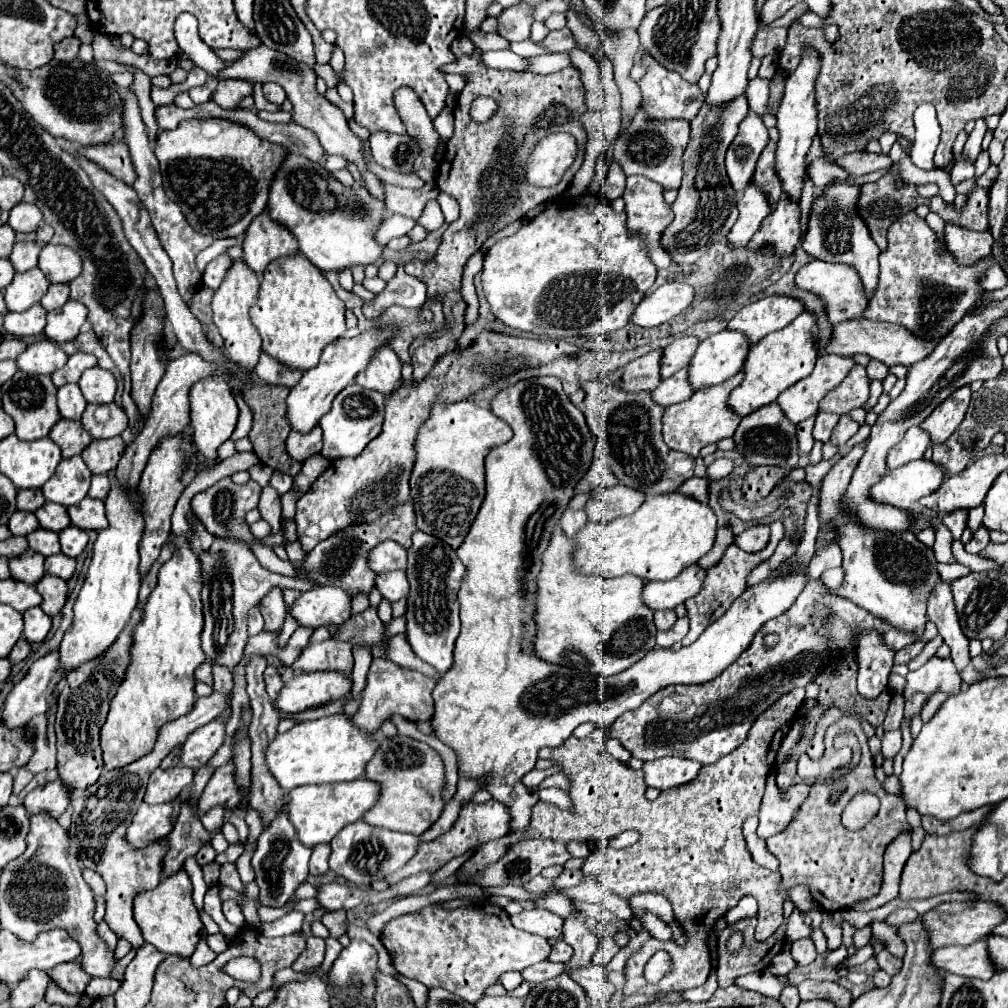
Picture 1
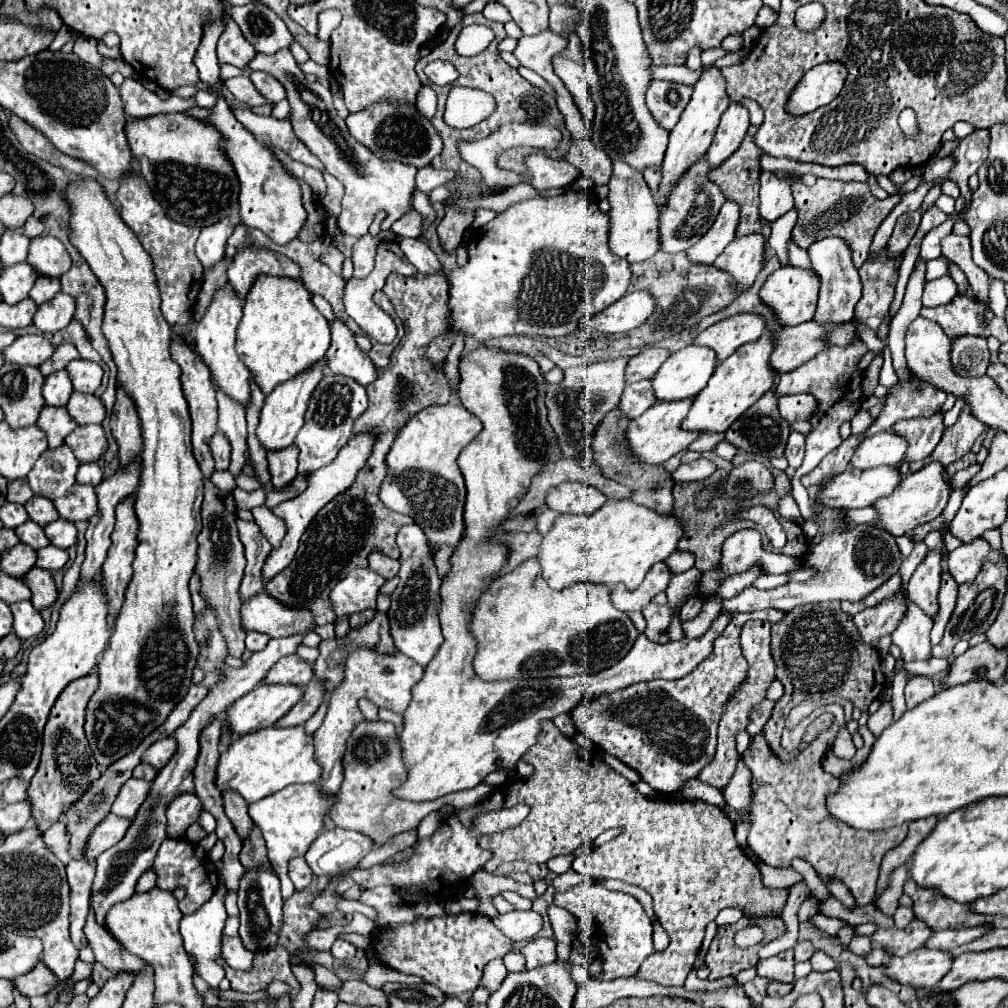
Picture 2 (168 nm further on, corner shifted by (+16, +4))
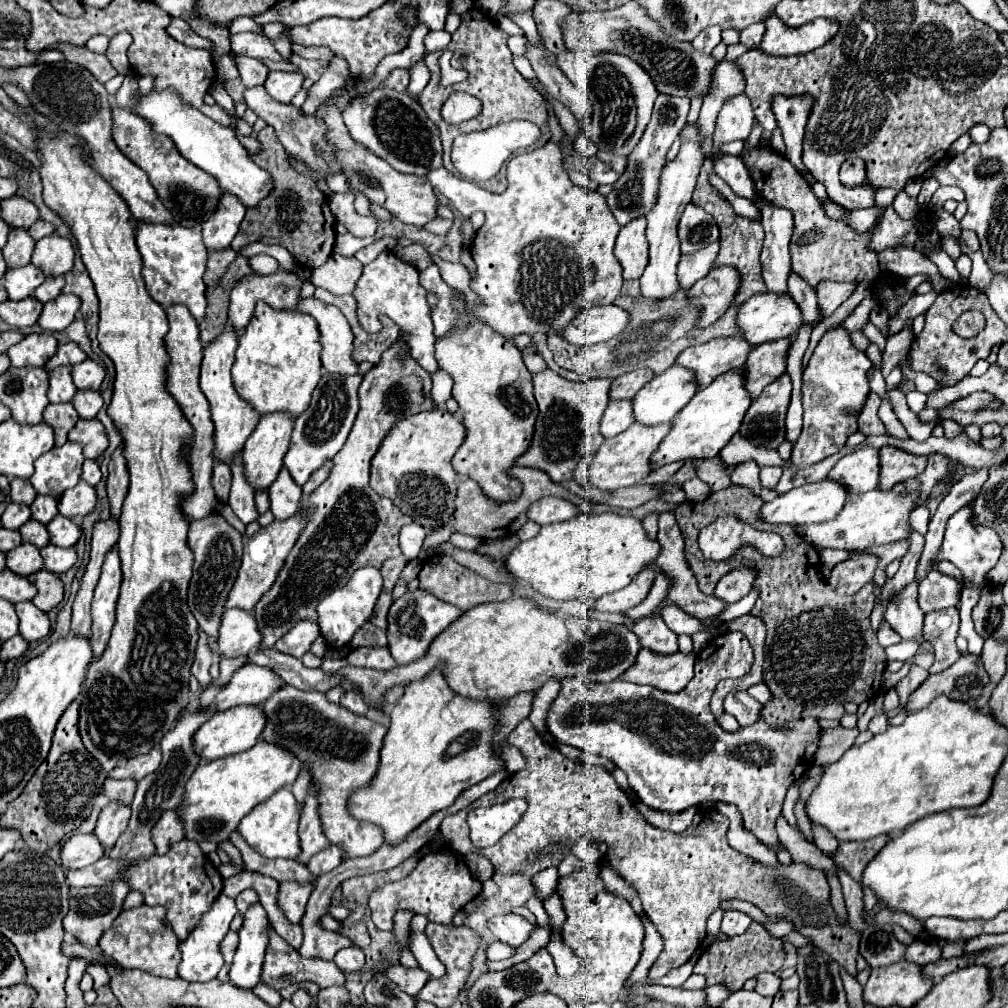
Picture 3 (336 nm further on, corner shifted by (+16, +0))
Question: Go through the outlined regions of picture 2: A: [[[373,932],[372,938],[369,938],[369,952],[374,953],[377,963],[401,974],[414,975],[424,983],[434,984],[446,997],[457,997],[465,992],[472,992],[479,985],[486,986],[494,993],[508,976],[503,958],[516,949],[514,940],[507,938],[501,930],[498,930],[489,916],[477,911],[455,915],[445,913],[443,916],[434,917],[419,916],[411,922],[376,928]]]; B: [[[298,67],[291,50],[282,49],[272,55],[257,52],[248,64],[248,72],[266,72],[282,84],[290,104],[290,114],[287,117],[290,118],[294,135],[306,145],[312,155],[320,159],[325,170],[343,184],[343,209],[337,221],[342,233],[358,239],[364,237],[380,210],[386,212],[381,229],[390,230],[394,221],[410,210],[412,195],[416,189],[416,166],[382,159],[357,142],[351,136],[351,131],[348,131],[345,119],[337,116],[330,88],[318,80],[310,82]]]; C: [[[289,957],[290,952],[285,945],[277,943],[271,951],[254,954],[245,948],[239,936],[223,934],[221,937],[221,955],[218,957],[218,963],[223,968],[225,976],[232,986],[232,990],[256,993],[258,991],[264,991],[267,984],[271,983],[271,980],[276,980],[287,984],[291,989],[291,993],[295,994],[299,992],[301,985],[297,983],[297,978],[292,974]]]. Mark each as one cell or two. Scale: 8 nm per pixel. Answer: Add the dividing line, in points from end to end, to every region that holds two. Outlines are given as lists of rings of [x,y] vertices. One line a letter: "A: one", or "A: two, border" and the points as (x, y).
A: two, border (502, 959), (499, 957), (493, 959), (483, 969), (481, 984)
B: one
C: two, border (254, 954), (251, 959), (251, 966), (245, 970), (232, 967), (221, 955)

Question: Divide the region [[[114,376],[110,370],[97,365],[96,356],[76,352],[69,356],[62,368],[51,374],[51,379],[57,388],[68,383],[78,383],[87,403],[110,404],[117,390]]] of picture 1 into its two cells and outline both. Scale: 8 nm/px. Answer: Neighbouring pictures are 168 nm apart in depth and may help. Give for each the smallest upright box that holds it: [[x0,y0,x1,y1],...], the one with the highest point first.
[[51,352,97,388],[77,365,117,404]]

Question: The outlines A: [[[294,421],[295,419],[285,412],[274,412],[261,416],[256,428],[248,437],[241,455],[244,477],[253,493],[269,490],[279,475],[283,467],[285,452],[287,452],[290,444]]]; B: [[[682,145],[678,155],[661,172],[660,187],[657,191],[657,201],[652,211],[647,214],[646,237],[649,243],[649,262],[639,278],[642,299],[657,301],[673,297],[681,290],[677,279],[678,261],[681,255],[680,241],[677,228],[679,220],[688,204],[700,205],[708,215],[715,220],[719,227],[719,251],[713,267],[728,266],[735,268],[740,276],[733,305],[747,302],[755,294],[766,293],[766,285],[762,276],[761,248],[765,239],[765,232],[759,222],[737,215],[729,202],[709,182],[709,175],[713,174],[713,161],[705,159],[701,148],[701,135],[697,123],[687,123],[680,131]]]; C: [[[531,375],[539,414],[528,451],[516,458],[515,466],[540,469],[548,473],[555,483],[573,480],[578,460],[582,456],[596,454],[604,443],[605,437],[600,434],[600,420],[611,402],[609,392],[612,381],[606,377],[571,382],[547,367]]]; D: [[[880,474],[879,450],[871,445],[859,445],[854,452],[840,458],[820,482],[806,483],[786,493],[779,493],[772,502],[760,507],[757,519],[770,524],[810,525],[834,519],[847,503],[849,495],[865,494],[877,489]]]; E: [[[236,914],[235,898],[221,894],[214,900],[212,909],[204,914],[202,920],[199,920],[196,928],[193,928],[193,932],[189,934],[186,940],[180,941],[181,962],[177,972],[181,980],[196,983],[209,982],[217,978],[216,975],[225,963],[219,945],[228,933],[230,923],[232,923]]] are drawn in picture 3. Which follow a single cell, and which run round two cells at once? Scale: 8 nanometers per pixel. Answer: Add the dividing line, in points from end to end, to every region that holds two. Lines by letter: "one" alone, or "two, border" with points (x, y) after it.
A: one
B: two, border (704, 158), (697, 174), (690, 199), (691, 202)
C: one
D: two, border (826, 479), (829, 478), (840, 483), (849, 494)
E: one

